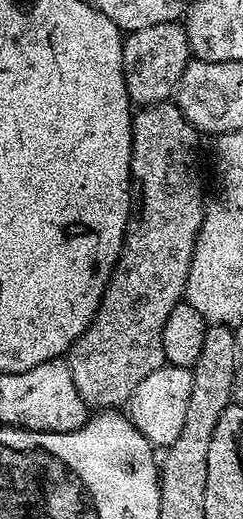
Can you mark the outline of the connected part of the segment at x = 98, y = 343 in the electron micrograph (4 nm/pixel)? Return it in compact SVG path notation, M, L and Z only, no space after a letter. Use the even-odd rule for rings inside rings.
M171 101L137 109L132 115L132 164L134 167L134 217L124 234L124 252L112 269L112 278L92 317L91 324L68 350L66 361L74 376L74 388L89 408L120 408L138 384L165 365L162 328L166 316L184 298L188 273L206 209L204 186L200 183L200 154L196 151L198 131Z

